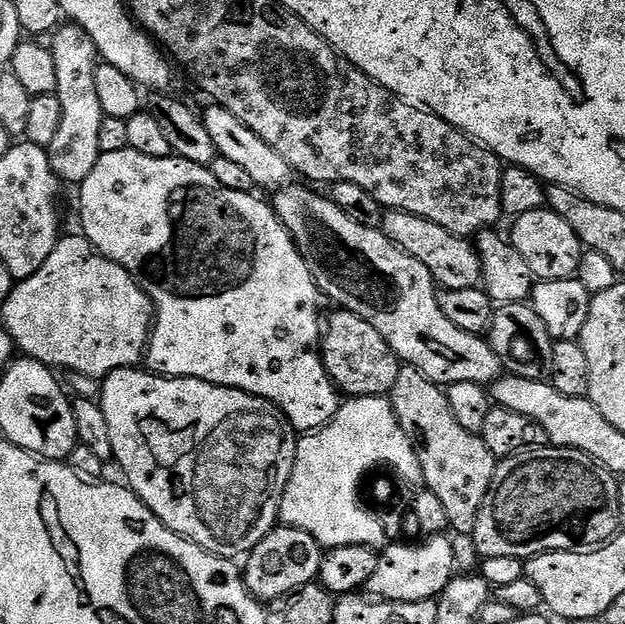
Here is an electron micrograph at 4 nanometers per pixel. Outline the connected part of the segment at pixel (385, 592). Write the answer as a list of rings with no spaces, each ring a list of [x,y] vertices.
[[[441,534],[428,536],[425,544],[389,543],[378,555],[378,570],[374,570],[374,574],[368,580],[367,591],[381,600],[398,602],[436,600],[457,571],[456,548],[447,540],[448,538],[447,535]]]

